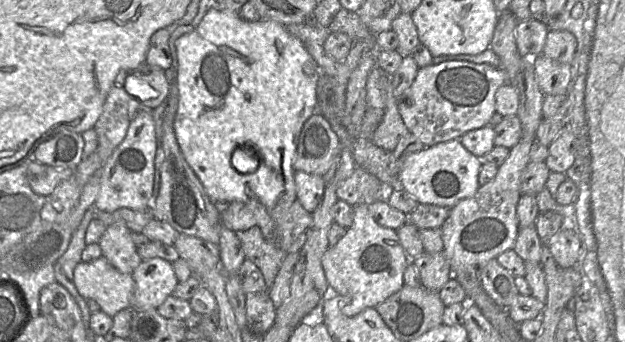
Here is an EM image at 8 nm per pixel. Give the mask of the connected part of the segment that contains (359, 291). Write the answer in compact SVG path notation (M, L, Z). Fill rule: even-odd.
M368 204L354 207L353 223L336 245L328 247L322 266L328 285L340 296L342 314L352 317L366 308L374 308L404 285L403 274L410 258L400 244L396 230L376 223Z

